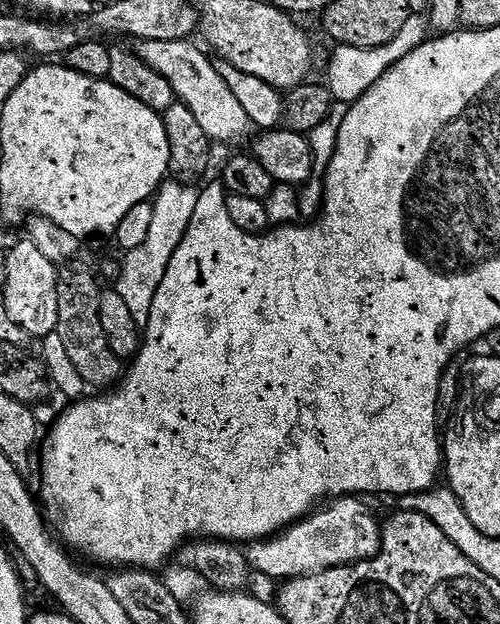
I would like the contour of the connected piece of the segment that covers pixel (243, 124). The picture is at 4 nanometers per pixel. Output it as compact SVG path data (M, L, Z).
M143 39L140 40L136 46L135 53L138 57L147 65L151 65L151 69L155 69L155 73L159 73L169 82L174 96L176 96L180 102L186 103L191 109L191 113L195 113L195 117L198 119L203 133L207 133L207 137L214 144L241 143L245 138L248 140L250 136L254 134L255 128L251 117L244 111L243 105L239 105L237 98L231 94L231 88L227 86L227 81L223 81L223 77L219 77L217 63L214 62L208 54L205 56L204 53L193 44L193 41L186 41L184 39L180 39L179 41L149 41Z

